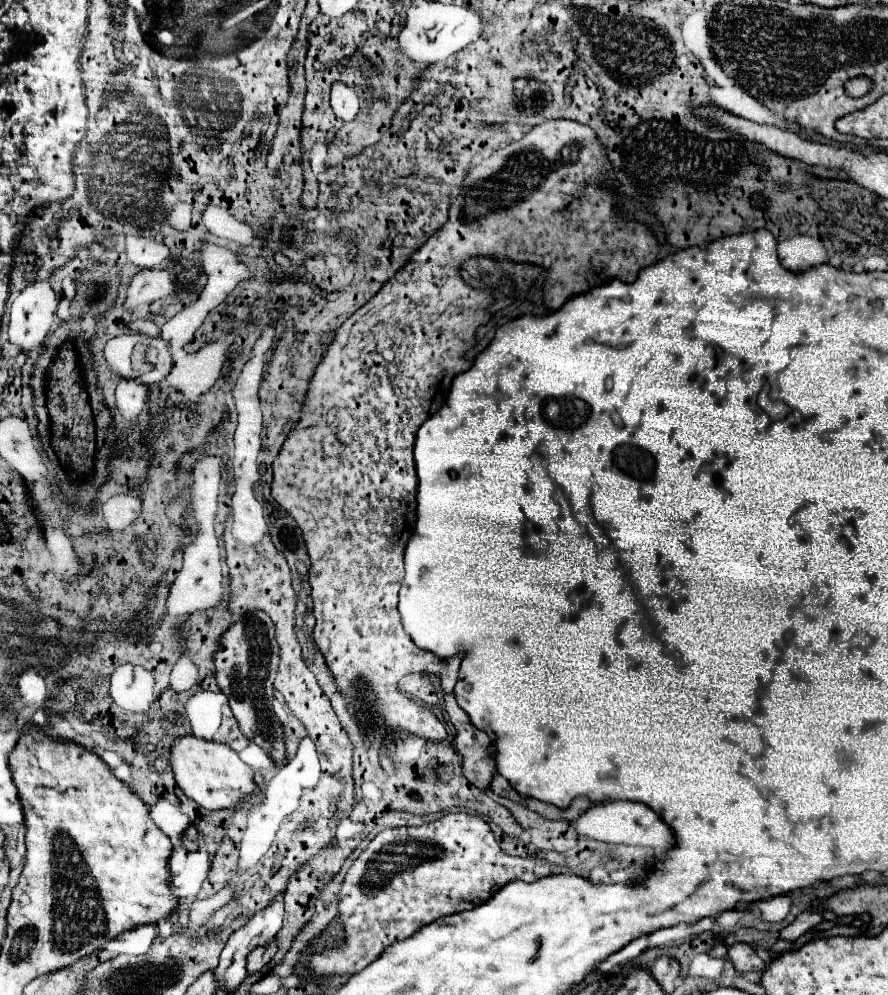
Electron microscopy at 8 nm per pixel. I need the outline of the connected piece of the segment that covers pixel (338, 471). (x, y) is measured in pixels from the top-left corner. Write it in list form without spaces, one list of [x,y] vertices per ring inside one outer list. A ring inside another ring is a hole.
[[[558,119],[558,121],[546,121],[542,125],[536,125],[528,135],[524,135],[520,141],[510,143],[502,149],[498,149],[496,153],[492,153],[488,159],[482,159],[468,175],[464,181],[464,187],[454,203],[454,207],[450,209],[450,217],[446,221],[446,225],[442,229],[438,229],[422,247],[420,251],[416,251],[410,259],[410,263],[400,269],[388,283],[384,283],[384,287],[364,305],[360,307],[356,313],[352,313],[346,323],[336,331],[334,341],[326,347],[320,365],[316,367],[314,377],[310,379],[306,397],[304,397],[304,405],[302,405],[302,417],[296,423],[296,427],[290,431],[280,455],[274,459],[272,463],[272,471],[274,471],[274,481],[272,481],[272,497],[294,517],[294,521],[298,523],[298,527],[302,529],[302,537],[306,543],[306,551],[308,557],[312,561],[310,567],[310,587],[312,587],[312,601],[314,601],[314,617],[316,617],[316,627],[314,627],[314,641],[320,647],[320,651],[324,653],[326,665],[330,667],[334,681],[340,689],[340,693],[348,699],[348,707],[350,711],[356,715],[356,725],[360,727],[360,731],[366,735],[366,739],[370,743],[374,743],[378,749],[382,749],[382,745],[386,745],[386,735],[394,733],[394,731],[404,731],[408,735],[416,735],[422,737],[426,741],[442,741],[446,739],[446,729],[444,725],[438,721],[438,717],[432,711],[426,711],[424,707],[420,707],[418,703],[408,703],[406,697],[400,697],[398,691],[398,681],[408,675],[408,673],[428,673],[428,675],[438,675],[441,680],[441,686],[444,693],[452,693],[453,688],[458,680],[458,667],[460,667],[460,659],[454,657],[450,659],[446,665],[436,659],[436,655],[420,649],[414,645],[414,641],[404,633],[402,623],[400,623],[400,615],[398,615],[398,591],[404,579],[404,549],[406,543],[414,531],[414,521],[416,521],[416,487],[418,487],[418,477],[416,477],[416,467],[414,467],[414,437],[416,431],[420,429],[420,425],[434,415],[446,401],[448,397],[448,389],[452,379],[466,371],[470,365],[464,359],[464,353],[474,345],[474,335],[476,329],[480,325],[484,325],[488,321],[488,297],[484,297],[480,291],[466,287],[466,283],[460,279],[458,269],[462,265],[464,259],[468,259],[470,255],[490,255],[490,257],[508,257],[512,261],[518,263],[536,263],[542,269],[548,271],[548,277],[542,285],[542,299],[544,303],[548,299],[552,299],[554,303],[564,303],[566,299],[570,299],[572,295],[578,293],[586,293],[588,289],[606,283],[610,279],[622,279],[622,281],[632,281],[638,277],[640,269],[656,263],[658,253],[660,253],[660,243],[656,239],[656,233],[636,221],[636,219],[620,219],[618,215],[618,189],[616,183],[614,187],[602,187],[598,181],[600,179],[608,179],[608,181],[616,181],[616,173],[614,167],[608,159],[608,149],[606,145],[602,145],[602,141],[594,135],[594,129],[590,129],[584,123],[576,123],[576,121],[568,121],[568,119]],[[550,277],[570,277],[566,281],[548,281]],[[390,349],[394,353],[394,361],[386,361],[382,357],[382,353]]]

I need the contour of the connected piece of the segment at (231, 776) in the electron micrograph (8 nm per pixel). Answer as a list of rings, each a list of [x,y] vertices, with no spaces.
[[[182,735],[172,743],[170,765],[174,771],[174,779],[184,795],[204,809],[236,807],[248,793],[254,791],[252,769],[238,757],[236,751],[224,747],[222,743],[198,739],[194,735]]]

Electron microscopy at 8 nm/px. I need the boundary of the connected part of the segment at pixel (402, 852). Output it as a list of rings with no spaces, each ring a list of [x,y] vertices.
[[[448,813],[442,819],[436,819],[420,827],[396,827],[378,833],[370,845],[360,853],[346,873],[346,879],[338,897],[338,919],[344,927],[342,945],[314,951],[308,955],[306,971],[312,971],[314,977],[342,977],[354,975],[370,965],[388,945],[412,937],[424,925],[454,915],[460,911],[472,909],[486,903],[494,893],[498,893],[510,881],[538,881],[550,873],[542,869],[538,861],[520,859],[506,855],[498,841],[494,839],[488,823],[476,815],[468,813]]]

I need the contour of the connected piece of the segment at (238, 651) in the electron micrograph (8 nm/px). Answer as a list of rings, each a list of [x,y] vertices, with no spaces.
[[[264,611],[246,613],[238,621],[234,621],[222,635],[220,645],[214,655],[216,663],[216,681],[220,691],[228,697],[230,709],[240,723],[244,735],[256,741],[272,759],[284,759],[284,739],[282,725],[274,719],[272,683],[276,679],[278,663],[280,663],[280,647],[274,635],[274,623]]]

